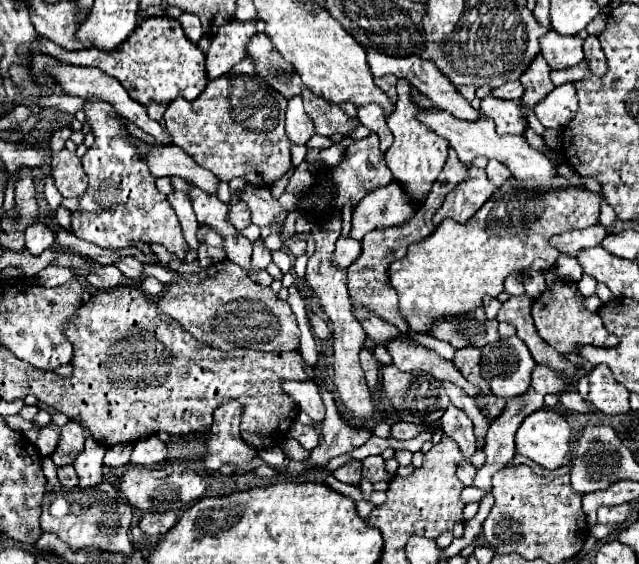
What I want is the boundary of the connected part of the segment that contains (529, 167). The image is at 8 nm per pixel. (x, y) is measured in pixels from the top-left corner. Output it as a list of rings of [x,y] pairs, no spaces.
[[[438,111],[438,113],[418,113],[420,121],[424,121],[432,131],[436,131],[440,137],[450,141],[450,147],[458,153],[458,159],[462,163],[470,163],[474,157],[494,157],[496,161],[500,161],[502,165],[506,165],[510,169],[510,173],[514,175],[516,181],[520,181],[524,187],[530,189],[552,189],[558,187],[560,183],[560,175],[556,173],[554,165],[536,149],[532,149],[528,145],[528,141],[522,135],[498,135],[494,129],[494,121],[488,117],[482,117],[480,121],[462,121],[456,119],[454,115],[446,113],[446,111]]]

